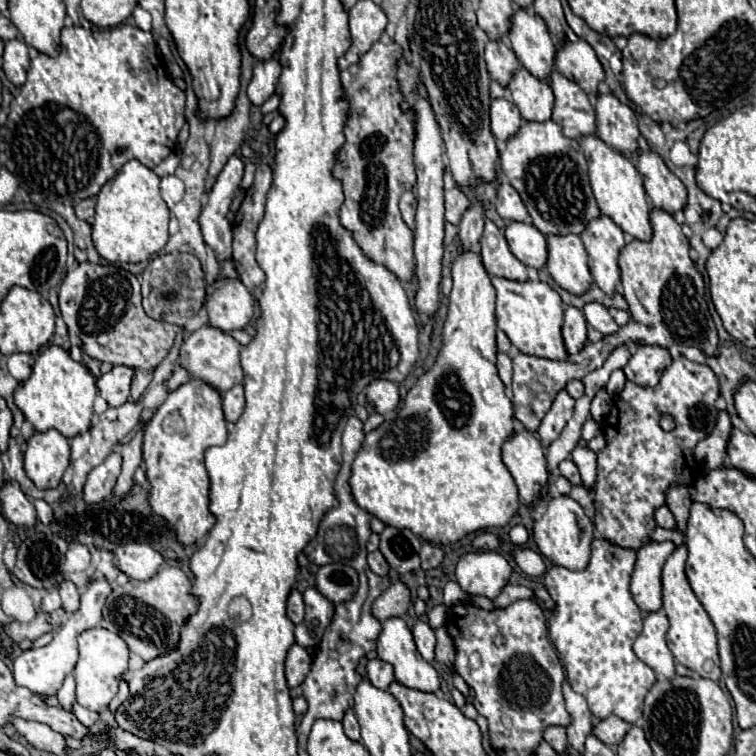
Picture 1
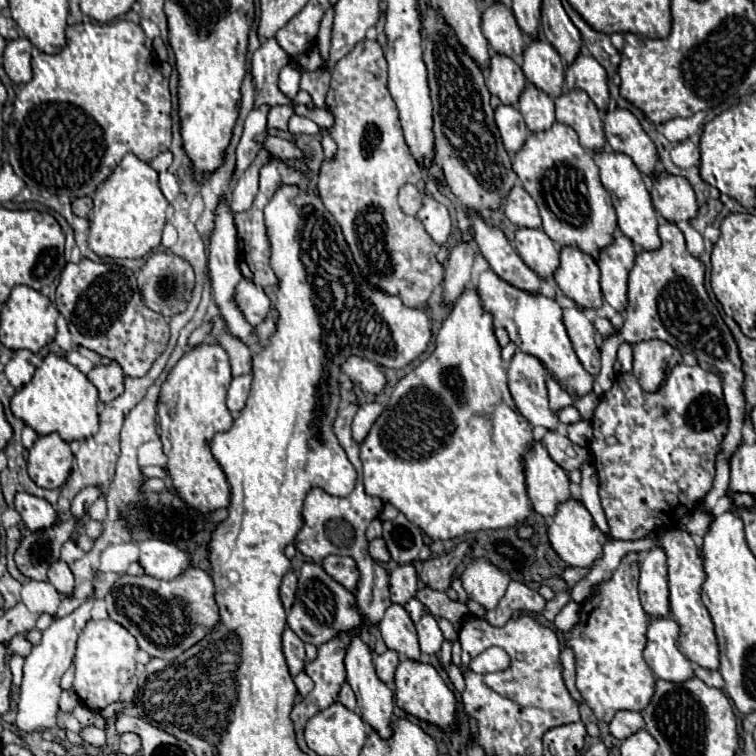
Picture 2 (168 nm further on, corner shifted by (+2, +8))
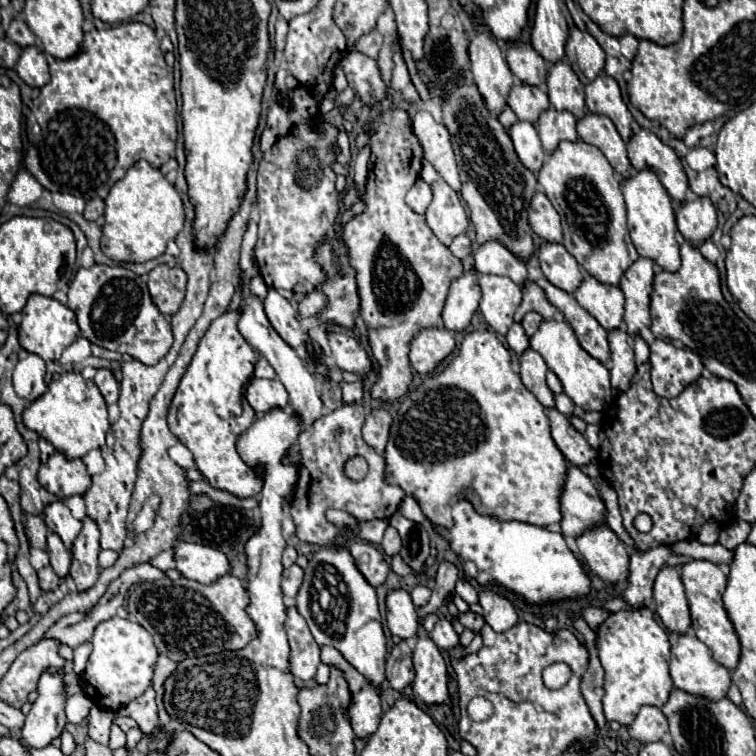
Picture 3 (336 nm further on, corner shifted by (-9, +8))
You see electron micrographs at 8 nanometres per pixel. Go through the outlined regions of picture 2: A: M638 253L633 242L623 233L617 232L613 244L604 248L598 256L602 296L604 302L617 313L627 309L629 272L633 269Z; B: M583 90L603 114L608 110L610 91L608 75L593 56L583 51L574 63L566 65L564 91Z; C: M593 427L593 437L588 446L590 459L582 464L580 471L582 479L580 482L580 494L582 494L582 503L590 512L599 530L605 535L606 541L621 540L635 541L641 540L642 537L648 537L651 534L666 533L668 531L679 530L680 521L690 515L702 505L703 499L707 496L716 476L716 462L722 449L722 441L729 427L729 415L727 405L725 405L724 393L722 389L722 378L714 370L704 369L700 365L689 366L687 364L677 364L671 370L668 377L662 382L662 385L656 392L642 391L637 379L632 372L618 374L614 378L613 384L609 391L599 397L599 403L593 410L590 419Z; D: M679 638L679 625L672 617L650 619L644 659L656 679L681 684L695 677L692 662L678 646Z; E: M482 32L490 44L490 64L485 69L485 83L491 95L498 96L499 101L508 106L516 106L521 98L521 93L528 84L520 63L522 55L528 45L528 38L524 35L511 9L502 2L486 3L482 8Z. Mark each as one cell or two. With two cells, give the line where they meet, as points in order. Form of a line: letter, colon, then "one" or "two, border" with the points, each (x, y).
A: one
B: one
C: two, border (590, 458), (597, 477), (597, 492), (609, 528), (609, 534), (614, 538)
D: one
E: two, border (492, 53), (508, 55), (519, 63)

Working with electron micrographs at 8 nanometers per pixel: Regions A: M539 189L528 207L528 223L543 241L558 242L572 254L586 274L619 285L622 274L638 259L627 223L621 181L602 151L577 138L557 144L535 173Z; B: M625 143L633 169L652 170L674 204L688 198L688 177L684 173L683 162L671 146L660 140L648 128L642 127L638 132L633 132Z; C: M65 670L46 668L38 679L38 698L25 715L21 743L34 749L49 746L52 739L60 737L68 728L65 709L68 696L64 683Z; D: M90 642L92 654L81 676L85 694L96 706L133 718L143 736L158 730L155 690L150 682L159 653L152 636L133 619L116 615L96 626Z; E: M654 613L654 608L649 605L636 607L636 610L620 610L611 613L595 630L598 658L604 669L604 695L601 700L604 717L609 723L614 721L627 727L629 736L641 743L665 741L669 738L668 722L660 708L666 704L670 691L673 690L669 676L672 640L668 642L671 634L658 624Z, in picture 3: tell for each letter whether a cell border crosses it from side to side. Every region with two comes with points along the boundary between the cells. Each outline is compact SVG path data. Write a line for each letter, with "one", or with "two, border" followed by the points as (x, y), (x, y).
A: two, border (540, 187), (559, 215), (562, 231), (561, 243)
B: one
C: one
D: two, border (150, 687), (125, 703), (117, 712)
E: two, border (659, 708), (655, 705), (643, 705), (627, 726)

